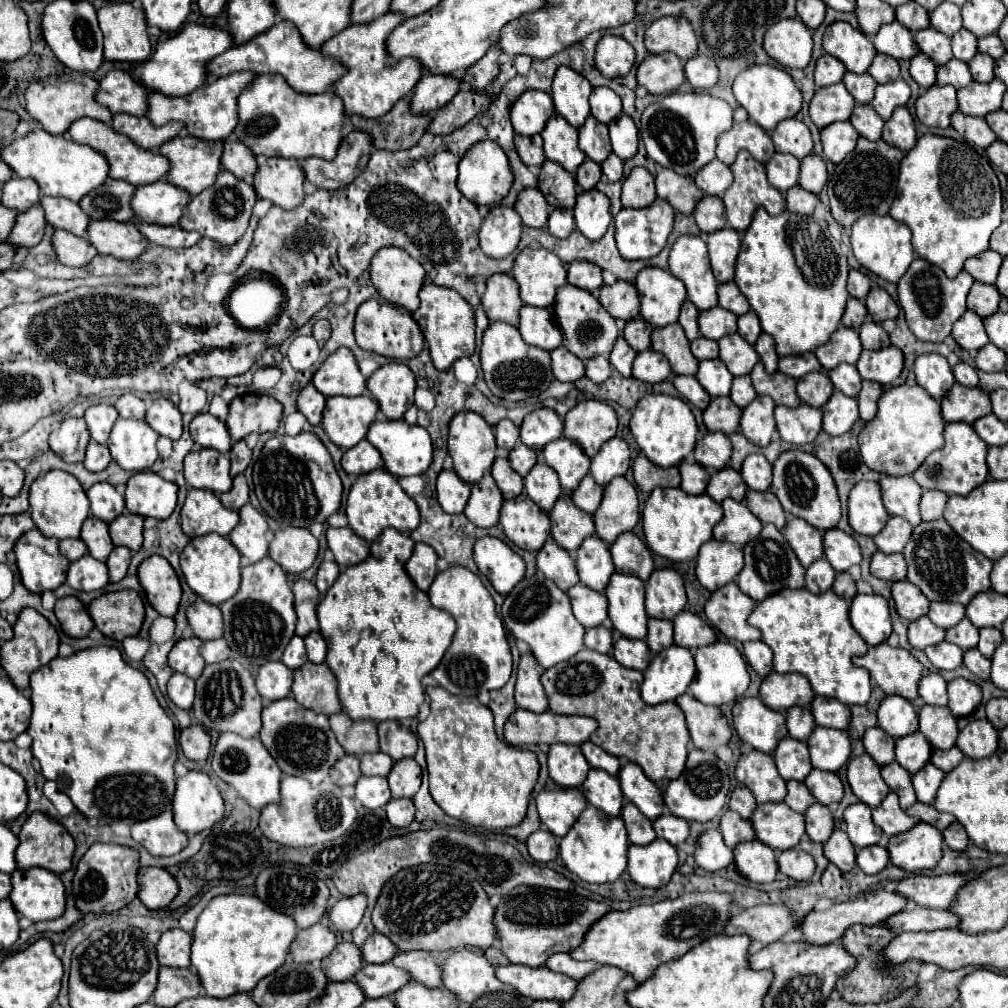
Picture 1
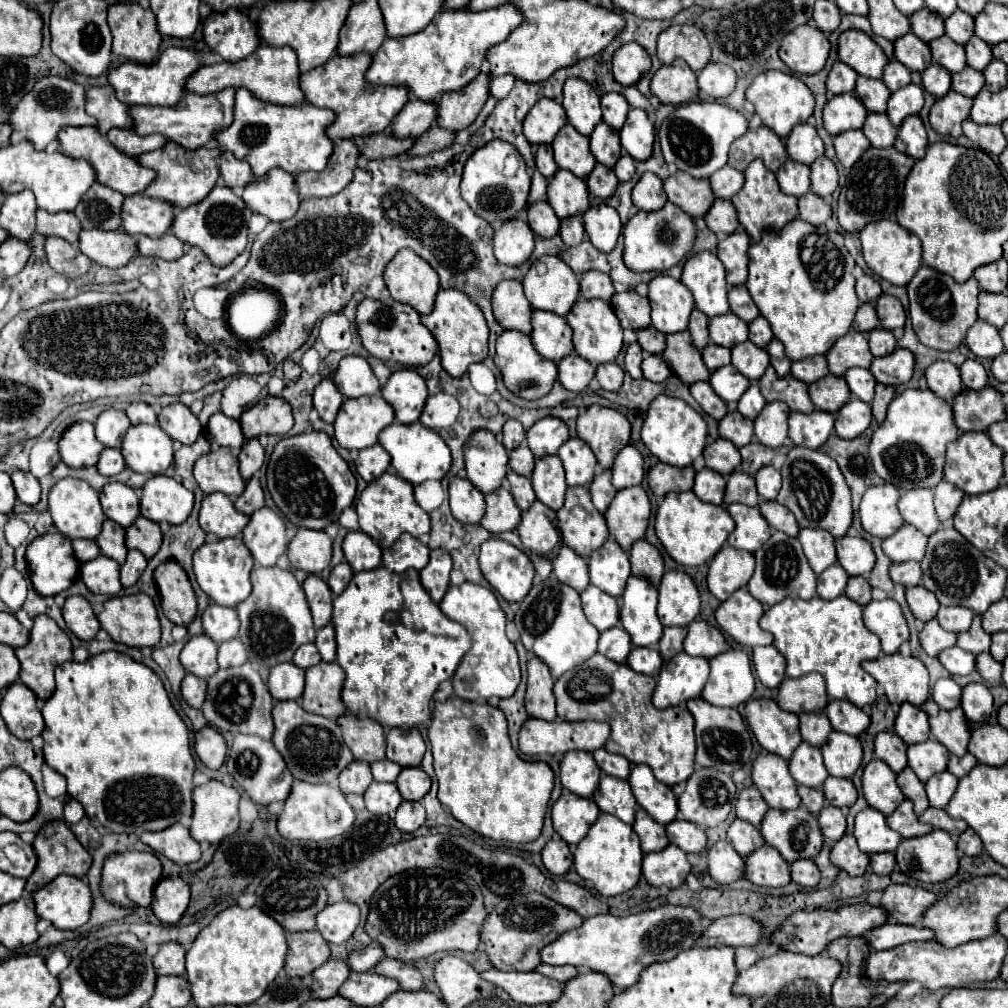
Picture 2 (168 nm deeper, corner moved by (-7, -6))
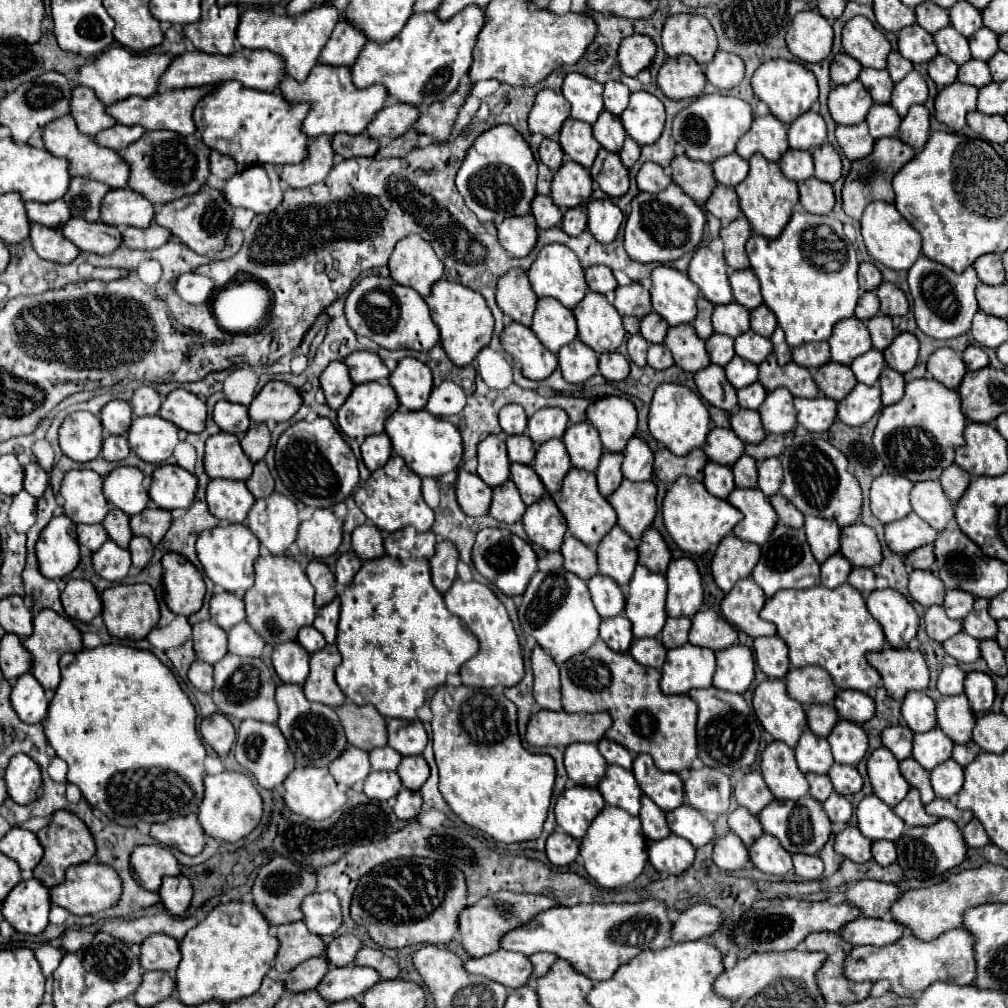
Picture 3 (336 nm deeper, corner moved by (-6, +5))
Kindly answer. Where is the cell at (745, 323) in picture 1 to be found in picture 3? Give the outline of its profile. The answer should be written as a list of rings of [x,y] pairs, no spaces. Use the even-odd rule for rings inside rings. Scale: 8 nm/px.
[[[759,305],[751,311],[751,329],[763,337],[771,337],[771,333],[777,327],[777,317],[765,307]]]

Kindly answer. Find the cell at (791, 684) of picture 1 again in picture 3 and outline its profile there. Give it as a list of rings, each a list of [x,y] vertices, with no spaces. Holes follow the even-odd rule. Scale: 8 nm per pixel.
[[[821,667],[791,669],[785,683],[789,697],[803,705],[832,704],[837,693],[833,679]]]

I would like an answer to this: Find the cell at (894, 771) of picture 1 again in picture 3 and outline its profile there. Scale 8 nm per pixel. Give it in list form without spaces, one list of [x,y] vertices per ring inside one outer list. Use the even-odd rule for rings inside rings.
[[[907,757],[901,761],[901,775],[907,779],[907,783],[915,789],[921,791],[921,801],[927,805],[935,799],[931,781],[929,781],[929,771],[925,771],[913,757]]]

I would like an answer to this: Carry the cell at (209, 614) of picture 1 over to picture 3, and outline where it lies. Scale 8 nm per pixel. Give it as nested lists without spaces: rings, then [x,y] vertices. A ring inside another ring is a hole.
[[[219,593],[211,599],[211,617],[217,621],[219,627],[229,631],[233,625],[241,623],[245,619],[245,605],[243,599],[235,593]]]

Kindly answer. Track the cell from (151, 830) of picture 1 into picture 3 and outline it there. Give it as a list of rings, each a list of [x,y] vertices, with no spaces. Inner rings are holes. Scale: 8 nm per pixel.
[[[195,813],[169,819],[167,823],[153,823],[151,837],[165,847],[179,849],[185,855],[199,855],[205,847],[205,831]]]

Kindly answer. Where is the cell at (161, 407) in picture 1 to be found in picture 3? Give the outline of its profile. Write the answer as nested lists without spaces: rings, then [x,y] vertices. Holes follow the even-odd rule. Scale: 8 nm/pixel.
[[[175,389],[165,397],[159,409],[159,415],[175,423],[183,431],[199,433],[205,429],[207,409],[205,409],[205,403],[197,395],[185,389]]]

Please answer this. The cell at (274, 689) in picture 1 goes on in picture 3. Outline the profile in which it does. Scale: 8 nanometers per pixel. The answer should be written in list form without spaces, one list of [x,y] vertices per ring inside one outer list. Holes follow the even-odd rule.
[[[299,641],[281,643],[273,649],[273,667],[283,683],[303,685],[309,675],[309,653],[299,647]]]

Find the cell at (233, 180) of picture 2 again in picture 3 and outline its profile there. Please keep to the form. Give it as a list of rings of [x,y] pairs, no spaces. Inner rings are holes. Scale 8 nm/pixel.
[[[211,151],[211,157],[209,157],[209,169],[215,177],[219,179],[229,179],[231,175],[235,175],[237,171],[237,163],[233,159],[229,159],[227,155],[221,155],[219,151]]]

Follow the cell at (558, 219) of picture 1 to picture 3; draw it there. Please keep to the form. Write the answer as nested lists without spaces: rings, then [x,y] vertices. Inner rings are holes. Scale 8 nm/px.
[[[567,209],[563,215],[563,231],[571,237],[581,235],[587,227],[587,215],[581,209]]]

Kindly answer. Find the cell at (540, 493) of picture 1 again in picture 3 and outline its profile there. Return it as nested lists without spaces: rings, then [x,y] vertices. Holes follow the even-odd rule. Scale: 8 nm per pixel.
[[[549,439],[547,443],[539,445],[537,457],[533,461],[535,473],[541,477],[547,493],[559,491],[563,477],[571,469],[571,461],[567,449],[561,439]]]

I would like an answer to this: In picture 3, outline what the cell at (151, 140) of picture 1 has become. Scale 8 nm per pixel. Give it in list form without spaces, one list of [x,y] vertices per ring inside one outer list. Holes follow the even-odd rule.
[[[113,125],[111,129],[105,129],[101,133],[95,135],[95,141],[101,147],[113,149],[113,151],[121,151],[125,147],[129,147],[131,143],[135,143],[135,139],[139,139],[145,133],[143,127],[125,127],[125,125]]]

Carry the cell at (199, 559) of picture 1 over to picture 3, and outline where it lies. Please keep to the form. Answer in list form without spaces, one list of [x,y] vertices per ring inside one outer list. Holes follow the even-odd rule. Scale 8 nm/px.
[[[227,525],[227,527],[213,527],[199,535],[197,539],[197,555],[205,569],[205,575],[219,587],[231,593],[245,593],[253,581],[253,561],[259,557],[259,539],[251,533],[247,525]]]

